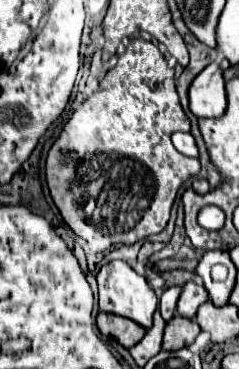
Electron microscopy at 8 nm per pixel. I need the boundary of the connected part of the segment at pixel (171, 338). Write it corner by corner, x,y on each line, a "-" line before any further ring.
174,316
164,330
164,350
180,350
184,346
194,344
196,336
200,334
200,326
196,320
184,318
184,316

